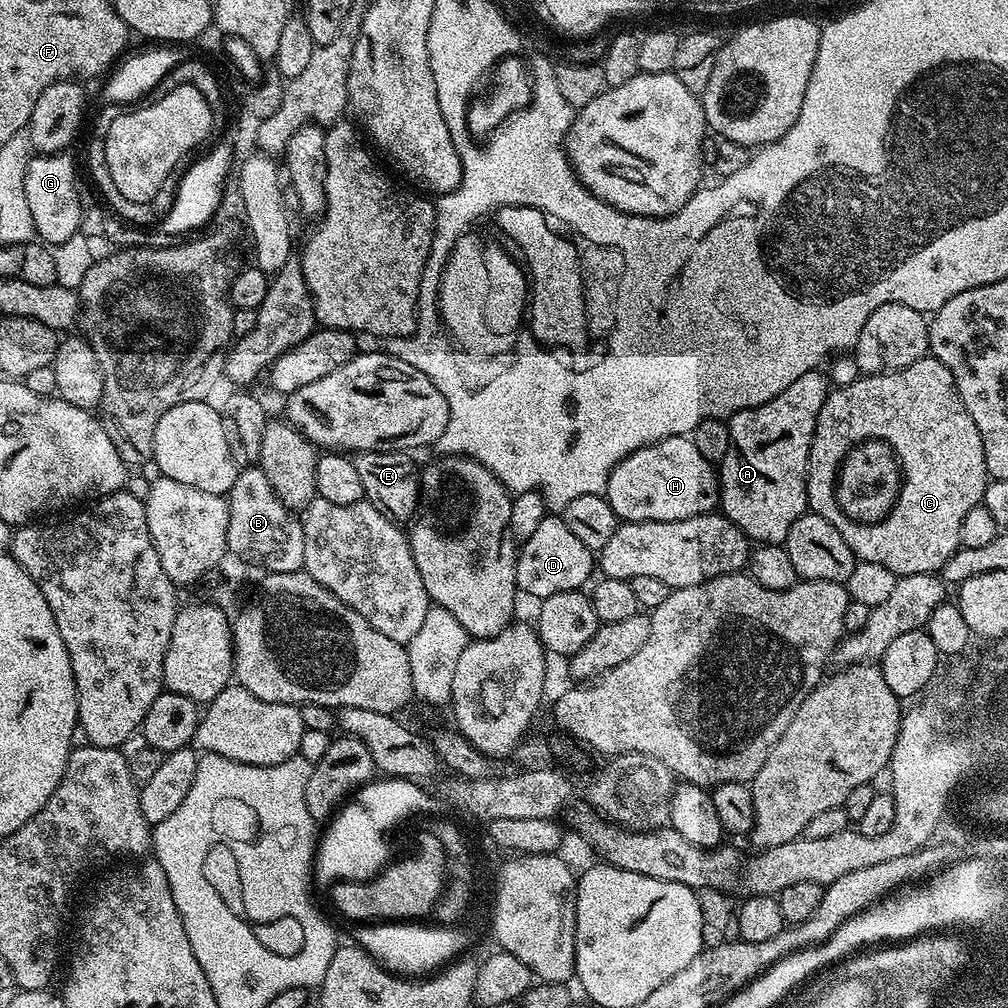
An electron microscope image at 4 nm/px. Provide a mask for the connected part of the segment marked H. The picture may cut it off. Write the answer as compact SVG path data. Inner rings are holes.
M671 436L622 458L622 462L614 466L603 495L610 502L617 521L629 524L674 522L716 512L720 481L717 469L698 454L691 438Z

